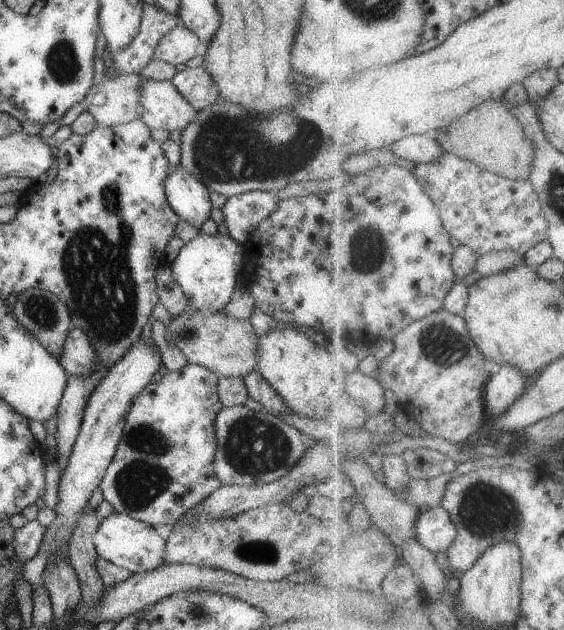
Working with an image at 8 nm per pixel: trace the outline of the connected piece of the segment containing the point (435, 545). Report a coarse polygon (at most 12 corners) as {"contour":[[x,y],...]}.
{"contour":[[444,506],[422,510],[417,539],[449,552],[459,529]]}

